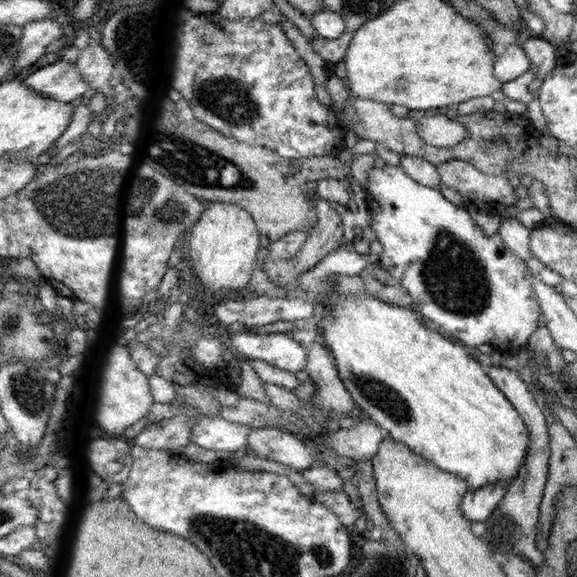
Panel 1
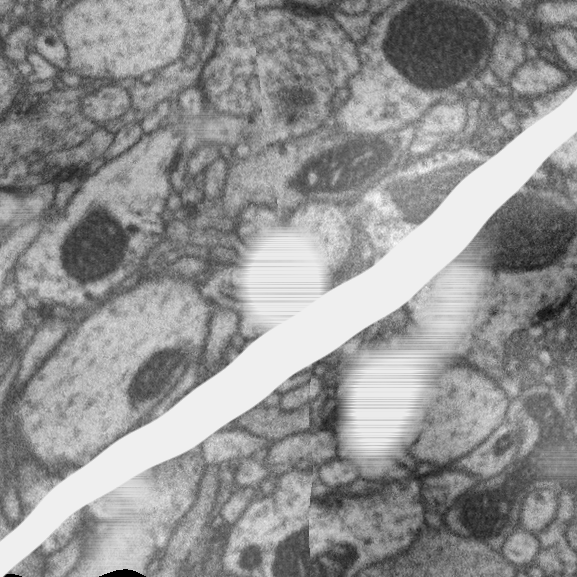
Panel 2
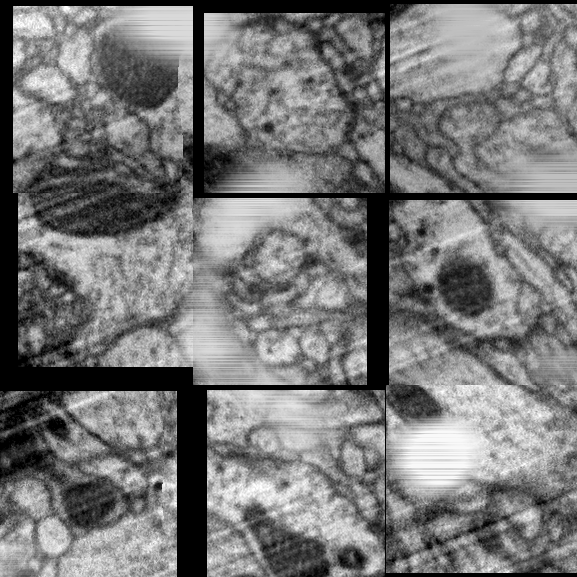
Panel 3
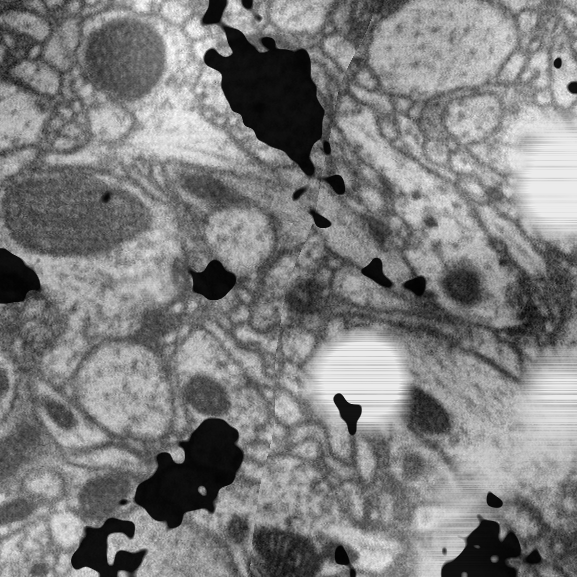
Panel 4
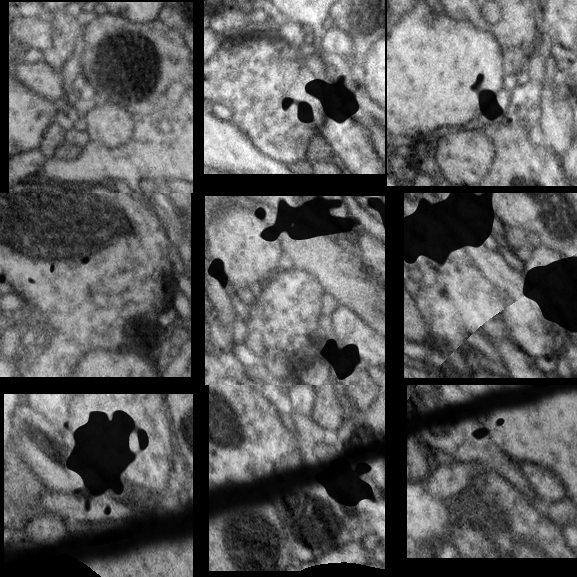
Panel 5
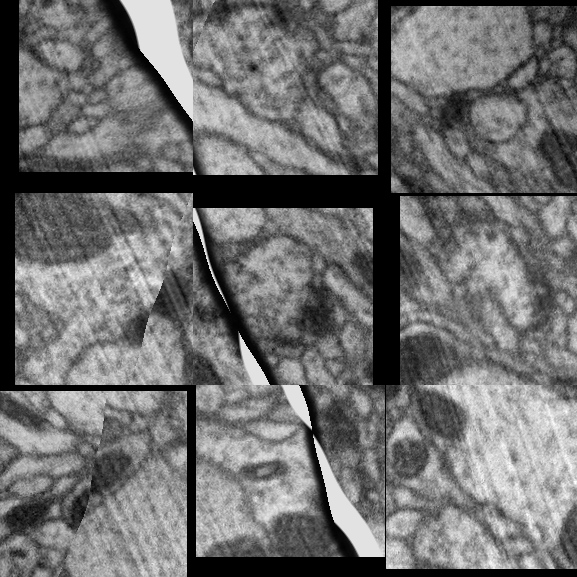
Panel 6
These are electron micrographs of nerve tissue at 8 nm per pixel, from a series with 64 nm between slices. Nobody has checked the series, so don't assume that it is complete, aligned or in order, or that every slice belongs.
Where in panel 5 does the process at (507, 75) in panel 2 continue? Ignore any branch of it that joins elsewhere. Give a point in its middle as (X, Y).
(67, 30)

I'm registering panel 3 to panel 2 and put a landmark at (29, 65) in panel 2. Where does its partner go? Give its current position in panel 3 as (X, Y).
(549, 75)

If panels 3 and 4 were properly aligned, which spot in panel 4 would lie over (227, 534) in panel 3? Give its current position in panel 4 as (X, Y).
(211, 557)

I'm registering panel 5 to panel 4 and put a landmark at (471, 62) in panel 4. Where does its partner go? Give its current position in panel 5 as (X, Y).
(458, 96)

